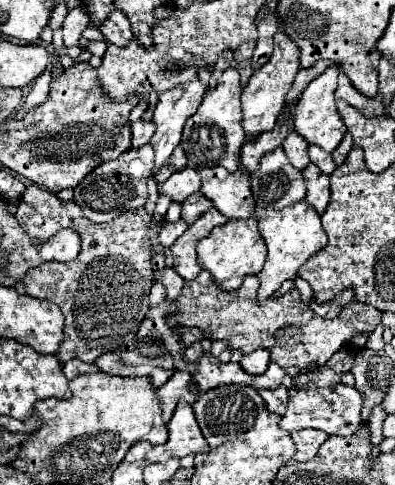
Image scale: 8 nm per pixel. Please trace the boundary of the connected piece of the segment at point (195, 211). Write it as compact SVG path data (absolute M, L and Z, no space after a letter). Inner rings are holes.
M201 193L189 195L183 203L181 203L181 219L191 225L195 223L205 211L209 211L213 207L213 203L209 199L205 199Z

